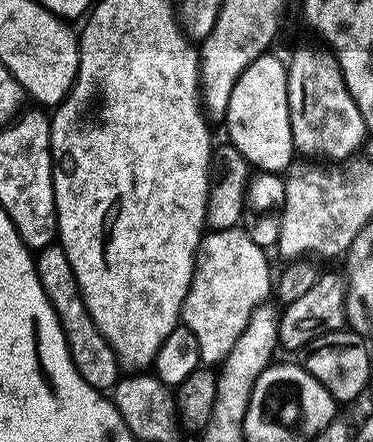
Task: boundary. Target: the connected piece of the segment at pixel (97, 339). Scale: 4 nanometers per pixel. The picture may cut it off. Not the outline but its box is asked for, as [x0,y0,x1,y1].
[35,247,122,391]

